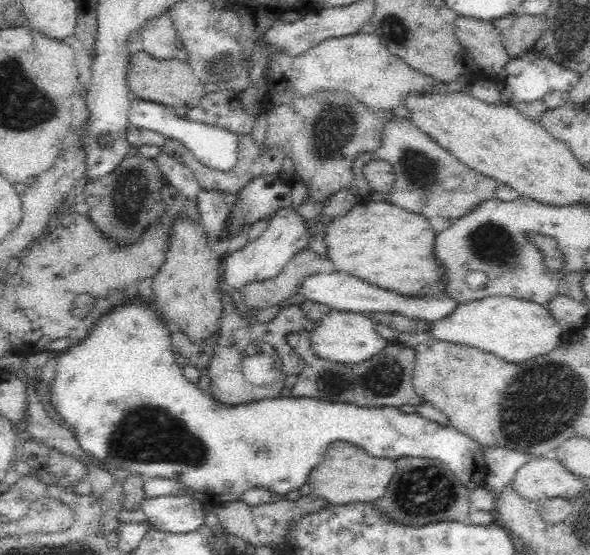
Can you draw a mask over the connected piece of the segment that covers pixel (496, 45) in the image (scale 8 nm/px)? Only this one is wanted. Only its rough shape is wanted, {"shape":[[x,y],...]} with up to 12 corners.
{"shape":[[458,16],[455,37],[487,74],[512,56],[492,21]]}

